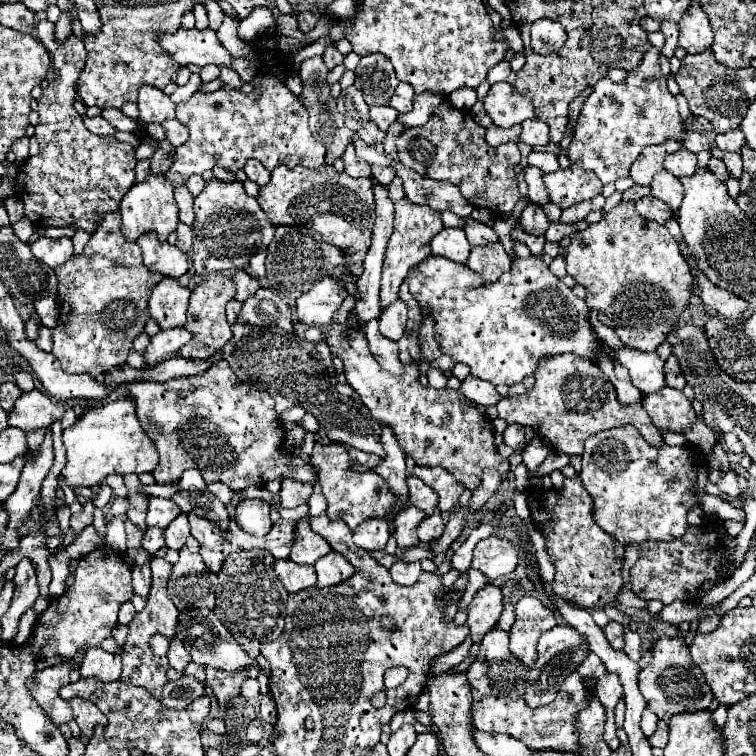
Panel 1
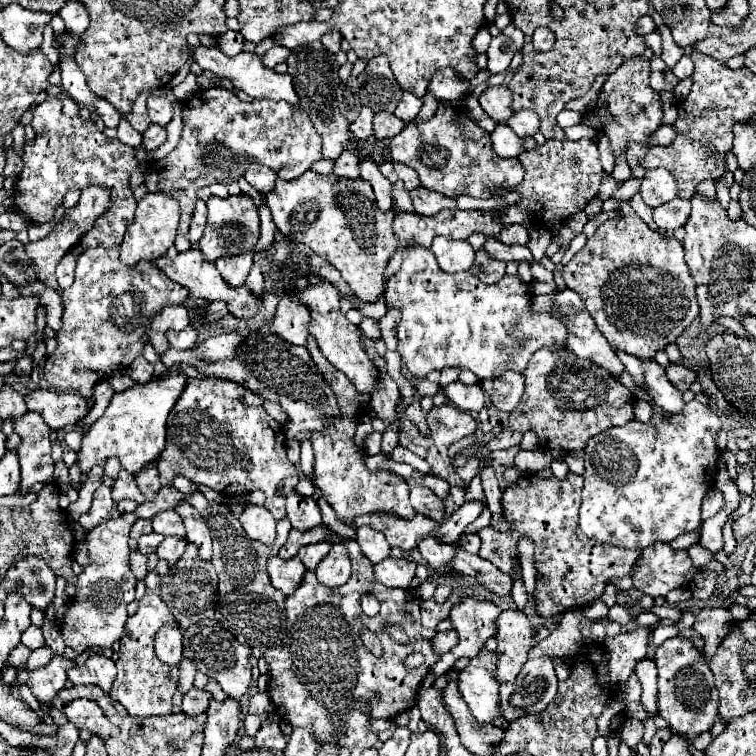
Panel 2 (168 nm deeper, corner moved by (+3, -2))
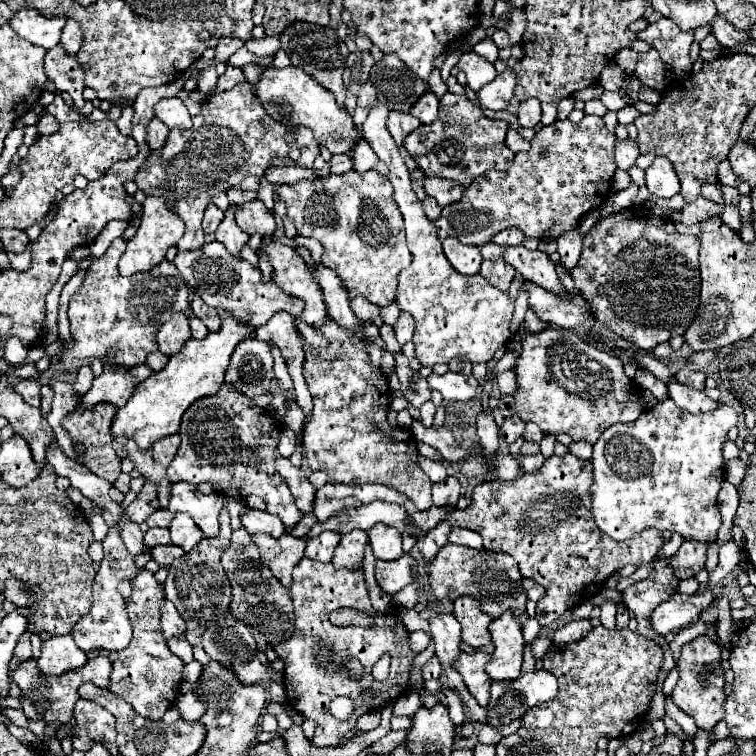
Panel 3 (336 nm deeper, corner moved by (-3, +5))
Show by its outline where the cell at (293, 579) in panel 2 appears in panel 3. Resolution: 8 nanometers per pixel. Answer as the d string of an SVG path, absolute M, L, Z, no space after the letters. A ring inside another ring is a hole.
M285 533L281 537L271 535L251 535L251 541L259 547L261 561L271 569L271 573L285 585L291 585L291 571L303 559L307 541Z

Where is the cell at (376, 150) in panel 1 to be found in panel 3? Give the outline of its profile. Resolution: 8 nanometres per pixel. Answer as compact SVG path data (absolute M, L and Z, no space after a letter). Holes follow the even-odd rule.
M427 177L425 179L425 191L427 191L427 195L437 199L439 207L447 207L447 205L451 205L451 203L461 199L465 187L461 183L455 183L455 181Z

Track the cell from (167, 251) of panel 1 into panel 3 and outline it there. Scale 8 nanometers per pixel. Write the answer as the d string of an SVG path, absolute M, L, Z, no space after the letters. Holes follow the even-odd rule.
M211 241L195 251L179 251L173 263L179 269L179 273L185 279L191 293L197 293L207 305L211 305L215 309L223 309L253 327L265 325L277 311L287 311L295 319L303 313L301 299L287 297L273 281L265 283L261 277L261 271L255 265L251 265L239 257L233 257L223 247L223 243Z

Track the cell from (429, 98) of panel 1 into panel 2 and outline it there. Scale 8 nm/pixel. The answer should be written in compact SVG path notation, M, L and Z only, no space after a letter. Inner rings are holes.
M443 68L435 72L433 80L429 82L427 92L431 92L441 102L453 102L453 100L459 100L467 92L467 82L461 80L457 72L453 72L451 68Z

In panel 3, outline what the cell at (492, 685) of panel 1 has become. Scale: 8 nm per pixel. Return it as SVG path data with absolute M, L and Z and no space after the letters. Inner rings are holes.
M475 651L471 655L469 653L461 653L459 659L453 663L455 671L459 671L459 675L463 677L463 683L467 685L469 693L483 707L489 703L489 687L491 687L491 679L485 673L487 659L489 659L487 653Z

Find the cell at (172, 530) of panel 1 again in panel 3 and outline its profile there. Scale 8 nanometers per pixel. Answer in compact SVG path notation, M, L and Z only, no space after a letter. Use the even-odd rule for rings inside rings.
M155 545L151 549L151 557L159 563L159 567L165 567L165 569L181 555L183 555L183 549L175 547L175 545Z

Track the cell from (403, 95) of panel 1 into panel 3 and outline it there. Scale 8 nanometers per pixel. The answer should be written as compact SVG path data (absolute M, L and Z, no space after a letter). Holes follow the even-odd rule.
M427 91L413 107L411 107L411 115L417 117L421 123L433 123L437 119L439 113L439 99Z

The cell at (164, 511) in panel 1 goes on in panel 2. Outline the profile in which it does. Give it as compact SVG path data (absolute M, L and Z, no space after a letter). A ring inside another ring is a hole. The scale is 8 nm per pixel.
M173 508L157 512L151 518L151 522L153 522L153 530L163 536L185 536L185 526Z

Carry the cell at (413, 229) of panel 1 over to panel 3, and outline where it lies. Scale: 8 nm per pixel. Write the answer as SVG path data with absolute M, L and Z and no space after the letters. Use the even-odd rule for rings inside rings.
M585 115L581 123L557 119L541 127L531 141L531 149L517 153L507 171L491 169L487 175L479 175L465 190L461 201L443 209L435 221L439 239L455 237L461 243L481 247L507 227L515 227L535 239L559 239L565 231L575 229L591 209L607 201L611 177L617 169L615 139L615 133L595 115Z

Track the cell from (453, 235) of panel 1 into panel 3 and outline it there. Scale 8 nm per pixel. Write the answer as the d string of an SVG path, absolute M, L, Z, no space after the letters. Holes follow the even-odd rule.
M449 237L443 241L443 251L457 273L461 273L461 275L479 273L481 261L483 261L479 247L469 247L469 245L463 245L457 239Z

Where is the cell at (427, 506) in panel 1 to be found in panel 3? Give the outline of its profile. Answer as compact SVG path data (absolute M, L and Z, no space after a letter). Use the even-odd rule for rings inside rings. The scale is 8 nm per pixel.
M447 477L443 483L433 485L433 503L439 507L449 507L455 505L459 495L461 495L461 485L457 477Z

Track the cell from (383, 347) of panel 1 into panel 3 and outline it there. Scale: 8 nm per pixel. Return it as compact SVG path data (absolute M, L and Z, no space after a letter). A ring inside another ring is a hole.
M395 353L395 373L401 381L401 391L403 391L403 397L413 405L413 407L421 407L423 403L431 401L431 387L429 383L419 375L415 373L411 367L409 367L409 361L403 353Z

